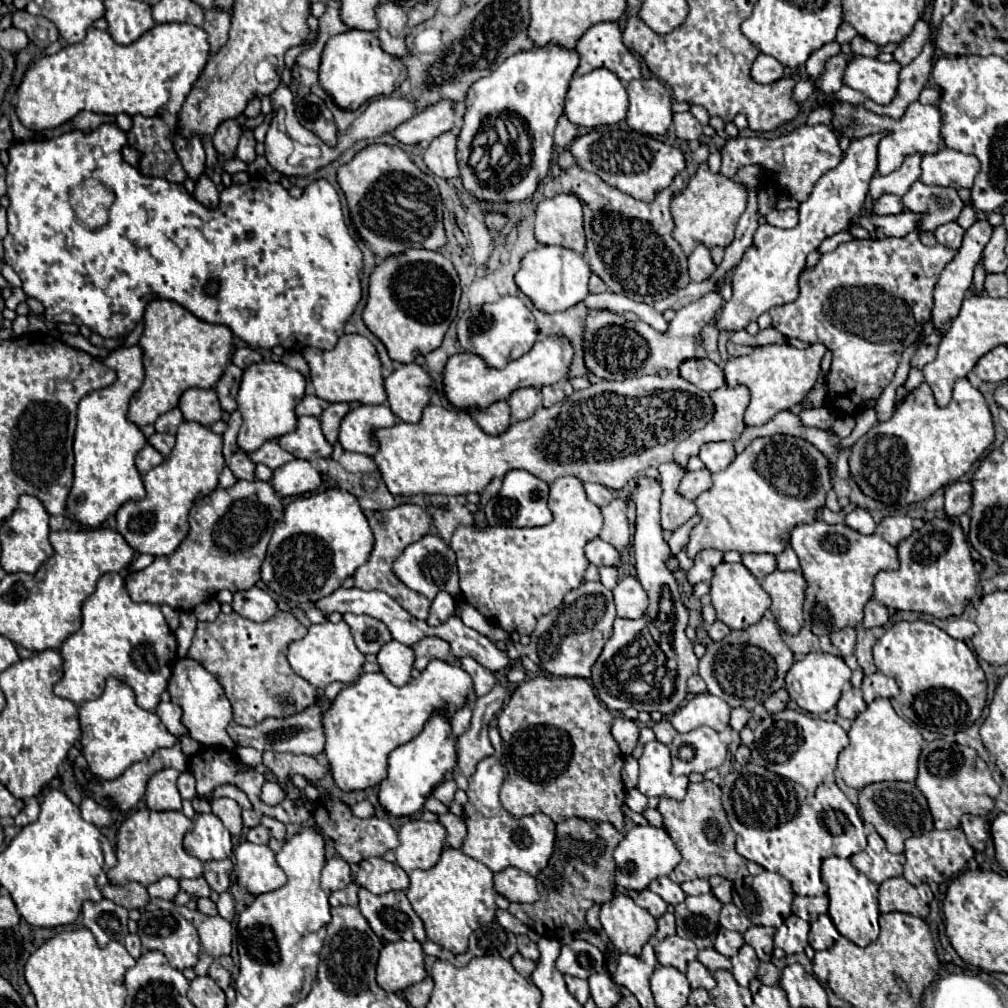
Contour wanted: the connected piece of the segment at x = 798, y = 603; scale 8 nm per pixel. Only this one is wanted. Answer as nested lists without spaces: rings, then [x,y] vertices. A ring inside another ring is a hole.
[[[774,570],[762,580],[762,588],[772,598],[770,610],[776,618],[776,624],[788,634],[796,634],[804,624],[804,584],[808,584],[804,574],[794,570]]]

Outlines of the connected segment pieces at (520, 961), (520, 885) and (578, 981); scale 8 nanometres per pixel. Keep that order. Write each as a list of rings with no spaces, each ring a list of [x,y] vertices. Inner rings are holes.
[[[514,954],[510,962],[512,962],[512,966],[516,968],[516,972],[518,972],[520,976],[524,976],[524,978],[530,978],[532,970],[536,968],[536,962],[532,962],[532,960],[526,960],[526,958],[522,958],[520,954]]]
[[[504,868],[494,874],[494,888],[498,894],[508,898],[510,902],[536,902],[536,878],[518,868]]]
[[[564,976],[564,980],[566,980],[566,986],[568,986],[568,990],[570,990],[570,994],[580,1002],[580,1004],[584,1004],[588,998],[590,998],[590,988],[588,988],[588,982],[586,980],[582,980],[582,978],[574,978],[574,976]]]

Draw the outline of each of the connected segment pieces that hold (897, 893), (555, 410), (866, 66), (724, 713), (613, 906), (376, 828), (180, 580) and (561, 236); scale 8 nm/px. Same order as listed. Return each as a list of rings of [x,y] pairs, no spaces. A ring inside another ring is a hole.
[[[890,878],[880,884],[880,912],[906,912],[912,916],[926,916],[930,911],[933,895],[925,884],[912,886],[906,878]]]
[[[662,372],[656,376],[634,376],[622,382],[600,380],[586,390],[574,392],[570,398],[554,404],[552,408],[540,406],[528,420],[514,422],[506,432],[492,436],[486,434],[468,412],[444,408],[437,392],[422,412],[418,424],[398,422],[390,428],[374,432],[380,442],[380,450],[374,460],[392,494],[482,494],[494,478],[504,478],[506,472],[520,468],[532,472],[536,478],[552,484],[560,476],[576,476],[582,482],[598,482],[606,488],[620,490],[634,480],[642,470],[664,462],[672,462],[672,452],[680,440],[688,438],[688,432],[704,428],[712,420],[712,398],[708,392],[696,388],[680,374]]]
[[[852,56],[844,68],[842,82],[852,90],[862,92],[876,104],[890,104],[896,96],[900,64],[880,62],[878,58]]]
[[[704,692],[696,694],[688,704],[684,704],[670,722],[678,732],[690,732],[702,726],[710,726],[716,732],[722,732],[728,730],[730,710],[732,708],[724,700]]]
[[[614,896],[610,902],[606,902],[600,910],[600,924],[604,934],[610,938],[614,948],[620,954],[636,954],[642,952],[642,946],[654,936],[656,932],[656,918],[646,912],[644,908],[636,906],[630,896]]]
[[[318,800],[314,806],[314,820],[316,820],[316,826],[320,828],[320,832],[334,840],[336,852],[346,862],[360,862],[370,856],[384,856],[388,850],[396,850],[400,846],[398,832],[392,828],[392,824],[388,820],[382,820],[376,816],[366,818],[366,820],[356,818],[344,802]]]
[[[238,480],[232,488],[222,490],[216,488],[212,494],[200,498],[190,512],[190,534],[182,540],[182,544],[176,548],[170,556],[158,556],[148,568],[138,572],[128,572],[126,576],[126,588],[134,602],[150,602],[150,604],[168,604],[178,612],[188,612],[196,608],[196,604],[202,604],[204,600],[216,598],[220,590],[248,590],[260,580],[260,566],[266,556],[266,546],[272,536],[274,522],[280,520],[284,512],[282,500],[278,498],[276,490],[270,482],[246,482]]]
[[[556,194],[536,208],[536,238],[540,244],[558,244],[584,250],[582,202],[572,194]]]

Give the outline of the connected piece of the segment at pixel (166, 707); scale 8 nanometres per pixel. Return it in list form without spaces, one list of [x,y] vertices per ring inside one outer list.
[[[160,702],[158,708],[156,708],[156,714],[160,716],[160,720],[168,728],[168,732],[174,734],[176,738],[180,738],[180,736],[184,736],[188,732],[188,728],[184,728],[184,724],[180,720],[182,712],[180,712],[178,704],[174,704],[174,702]]]

